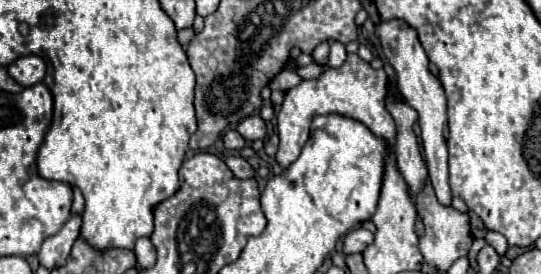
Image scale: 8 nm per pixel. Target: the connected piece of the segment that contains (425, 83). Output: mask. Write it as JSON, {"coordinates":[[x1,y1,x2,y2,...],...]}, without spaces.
{"coordinates":[[387,21,377,25,377,35,381,39,383,53,391,67,397,73,397,85,405,101,419,113,419,125,421,125,421,139,423,139,423,151,425,161,429,169,431,183,435,187,437,199,443,205,451,205,451,189,449,189,449,171,447,171,447,99,441,81,429,71,429,59,419,43,417,33,403,25,401,21]]}

